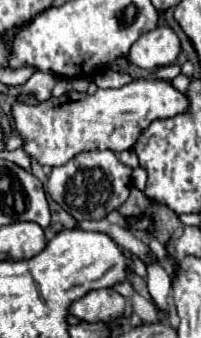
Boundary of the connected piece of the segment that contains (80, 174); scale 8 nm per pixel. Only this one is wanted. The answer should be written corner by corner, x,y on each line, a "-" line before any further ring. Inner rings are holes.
84,151
72,157
66,165
54,167
48,179
50,197
68,211
78,221
100,221
108,213
116,211
130,193
132,187
132,169
118,161
118,155
112,151

